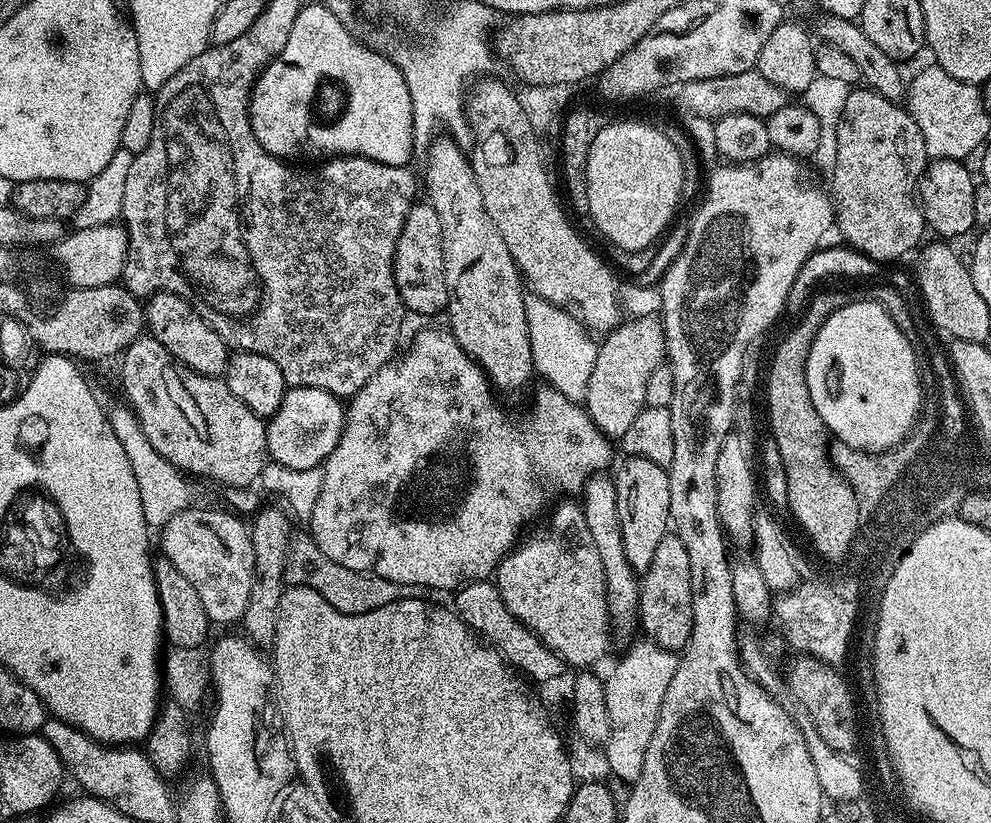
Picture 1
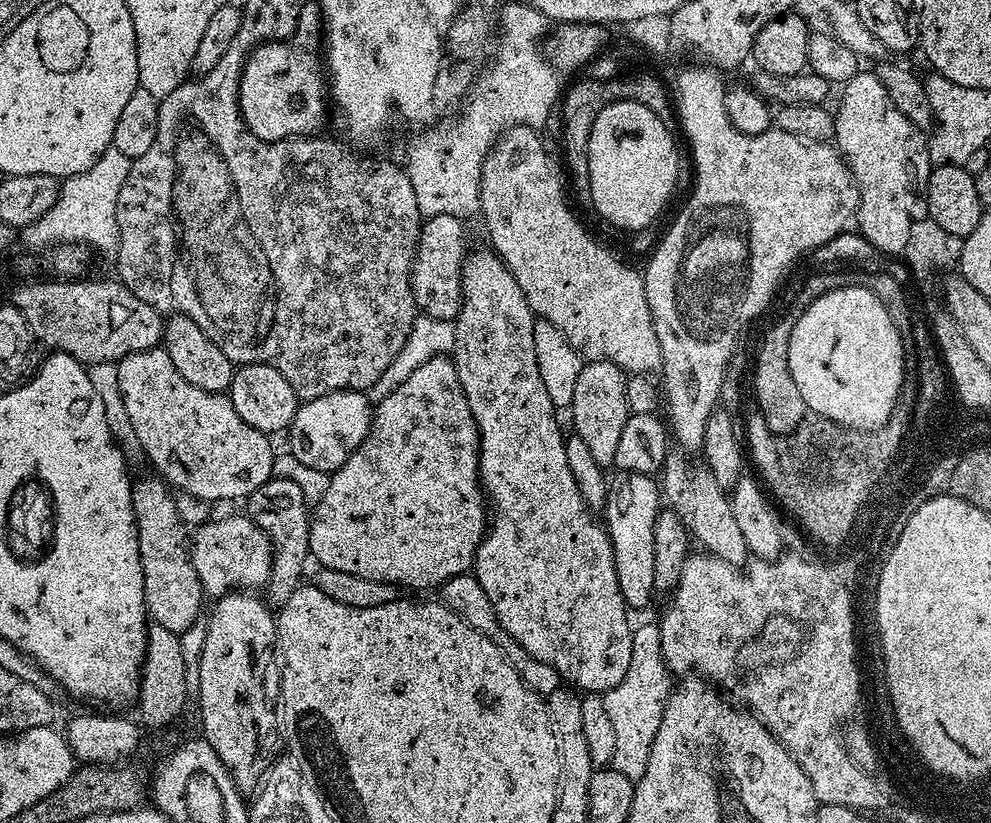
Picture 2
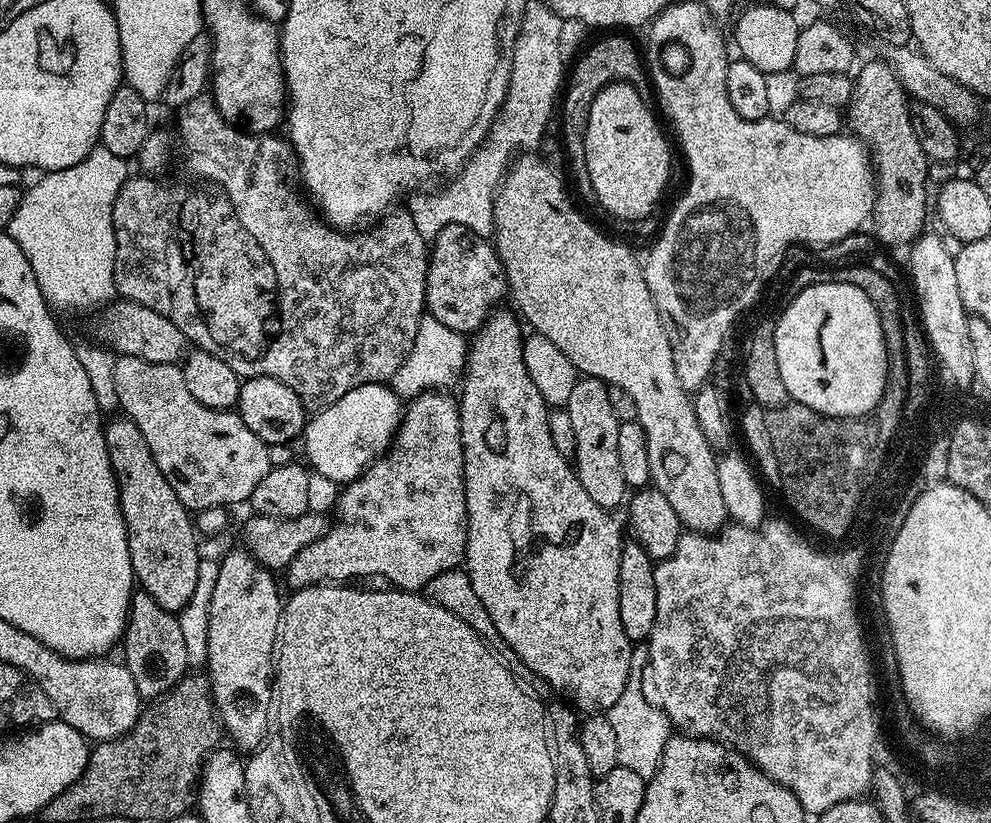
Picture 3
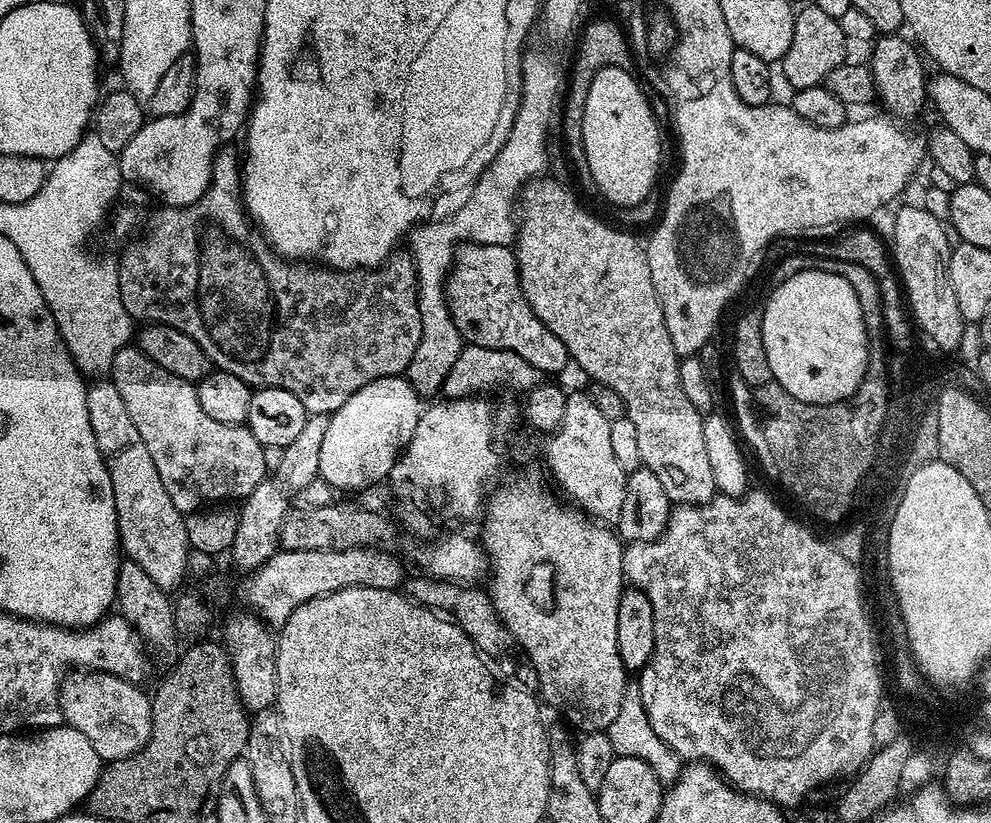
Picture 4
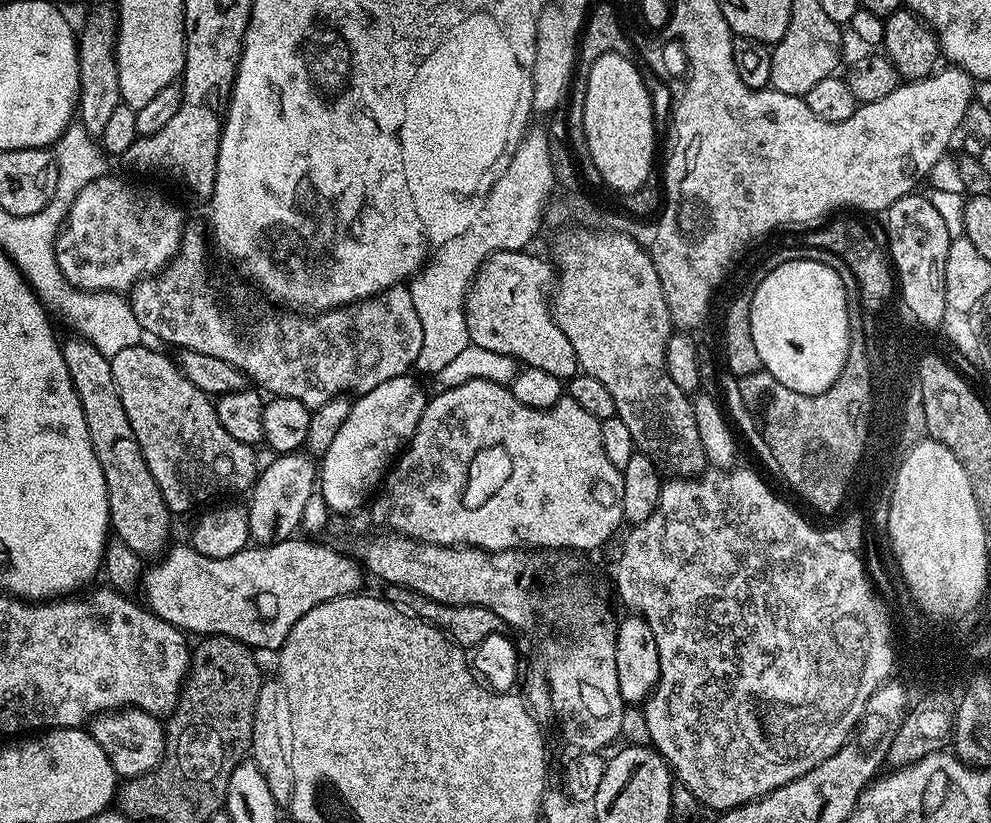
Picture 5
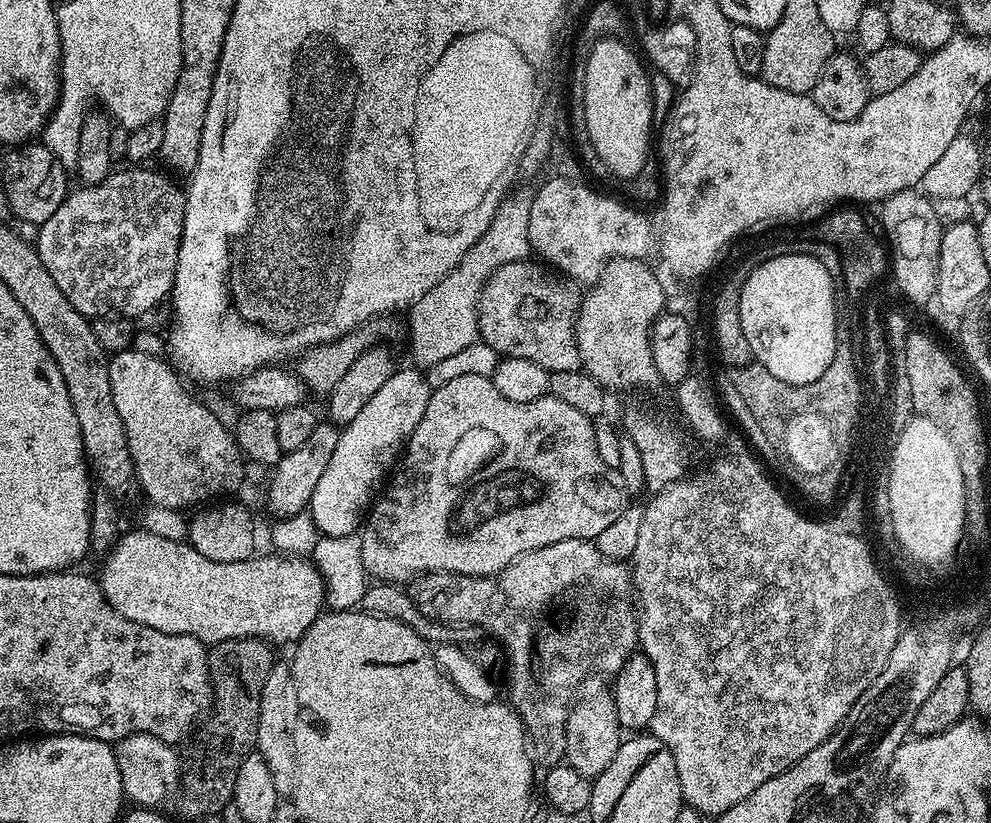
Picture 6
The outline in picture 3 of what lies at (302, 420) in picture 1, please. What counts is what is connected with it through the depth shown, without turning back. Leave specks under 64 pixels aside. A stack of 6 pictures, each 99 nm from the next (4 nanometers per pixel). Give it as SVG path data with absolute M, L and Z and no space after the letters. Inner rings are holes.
M387 383L358 386L350 390L350 394L342 394L338 402L334 402L329 408L319 409L313 415L316 417L313 420L311 417L304 425L302 441L304 440L304 452L308 455L307 463L311 471L326 474L326 478L341 486L358 479L372 461L388 451L388 445L392 443L396 429L400 427L401 415L402 401Z

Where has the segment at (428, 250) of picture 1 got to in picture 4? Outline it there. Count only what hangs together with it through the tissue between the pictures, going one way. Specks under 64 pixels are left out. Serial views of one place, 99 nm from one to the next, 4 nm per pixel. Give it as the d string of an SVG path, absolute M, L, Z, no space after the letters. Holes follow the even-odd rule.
M461 244L452 258L452 268L444 283L450 318L458 326L461 341L506 350L534 366L541 374L560 372L570 357L562 338L550 330L534 314L530 302L522 294L516 253L507 244Z

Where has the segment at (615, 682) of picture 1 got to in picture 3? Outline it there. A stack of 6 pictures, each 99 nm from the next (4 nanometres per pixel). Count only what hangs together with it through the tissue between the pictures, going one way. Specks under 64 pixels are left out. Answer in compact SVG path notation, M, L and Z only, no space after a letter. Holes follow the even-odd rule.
M633 647L626 686L622 694L618 694L618 702L614 702L614 706L606 713L610 726L618 738L619 767L634 770L634 774L638 774L638 778L642 778L645 782L654 778L662 762L662 750L666 750L666 742L674 732L674 725L666 713L661 708L655 708L653 704L646 702L646 694L642 690L642 678L647 665L647 647Z

